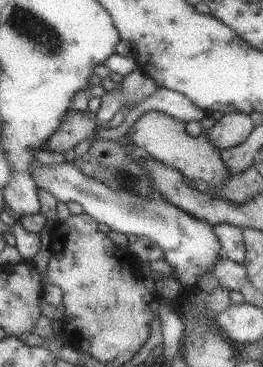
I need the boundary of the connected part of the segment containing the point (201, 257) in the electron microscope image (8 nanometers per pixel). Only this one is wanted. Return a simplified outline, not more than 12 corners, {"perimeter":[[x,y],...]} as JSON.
{"perimeter":[[35,161],[35,186],[97,223],[163,250],[169,277],[196,285],[223,256],[213,226],[163,198]]}

